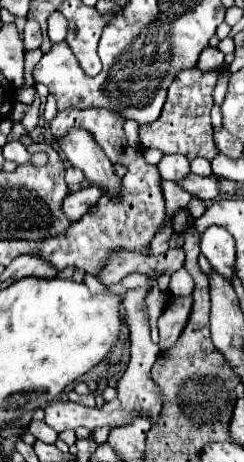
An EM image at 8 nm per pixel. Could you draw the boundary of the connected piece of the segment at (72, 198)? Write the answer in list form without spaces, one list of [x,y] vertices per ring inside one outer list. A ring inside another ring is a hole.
[[[88,187],[76,193],[68,193],[62,201],[62,211],[70,221],[78,221],[82,215],[86,215],[86,211],[90,211],[90,207],[98,201],[100,195],[102,189],[98,187]]]

